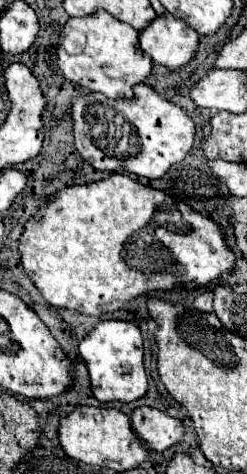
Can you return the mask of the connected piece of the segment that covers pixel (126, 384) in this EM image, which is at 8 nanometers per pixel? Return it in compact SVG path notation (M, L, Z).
M120 319L98 323L96 329L90 331L80 343L80 355L88 365L92 391L98 401L132 403L146 395L148 375L144 369L144 341L142 341L140 327L136 323L120 321Z

